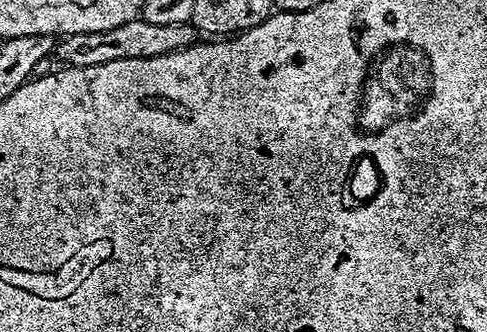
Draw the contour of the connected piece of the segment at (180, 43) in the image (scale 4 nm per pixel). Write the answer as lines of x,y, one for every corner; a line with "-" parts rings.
139,16
120,28
108,28
108,32
86,32
80,36
68,36
56,46
56,58
63,67
88,68
100,64
112,64
112,60
144,60
165,54
178,53
192,45
196,31
190,22
184,24
148,24

